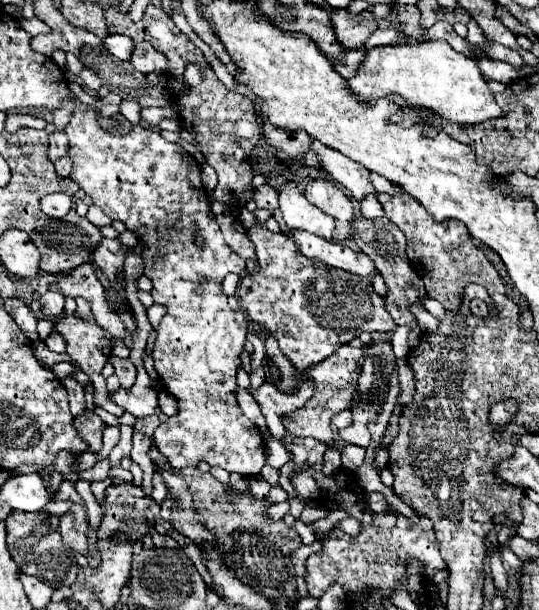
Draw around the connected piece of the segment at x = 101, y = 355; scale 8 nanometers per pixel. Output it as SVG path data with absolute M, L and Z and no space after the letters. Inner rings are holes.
M77 298L77 316L65 316L61 318L55 328L63 334L63 338L67 340L67 354L83 368L85 374L91 376L93 386L94 386L94 405L100 407L107 412L114 414L115 416L121 416L125 410L120 406L117 406L111 401L108 396L106 387L106 378L101 374L101 366L105 364L105 358L111 354L111 336L93 320L91 316L91 306L87 300L83 298Z

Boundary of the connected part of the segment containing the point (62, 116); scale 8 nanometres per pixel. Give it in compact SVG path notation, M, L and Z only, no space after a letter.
M65 100L65 102L62 102L61 106L53 112L53 122L56 131L64 130L65 126L69 123L73 110L75 110L75 102L73 102L73 100Z

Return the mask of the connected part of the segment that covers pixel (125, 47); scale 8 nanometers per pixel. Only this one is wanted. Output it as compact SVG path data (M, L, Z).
M109 34L109 38L103 38L103 46L109 54L113 54L119 60L129 60L131 52L133 52L133 42L127 36L121 34Z

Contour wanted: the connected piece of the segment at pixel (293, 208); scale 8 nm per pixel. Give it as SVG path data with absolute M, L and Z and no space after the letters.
M285 182L283 188L277 190L279 194L279 210L283 214L283 220L291 228L301 228L307 232L313 232L325 240L333 240L333 218L325 216L321 210L317 210L303 194L303 190L295 182Z

